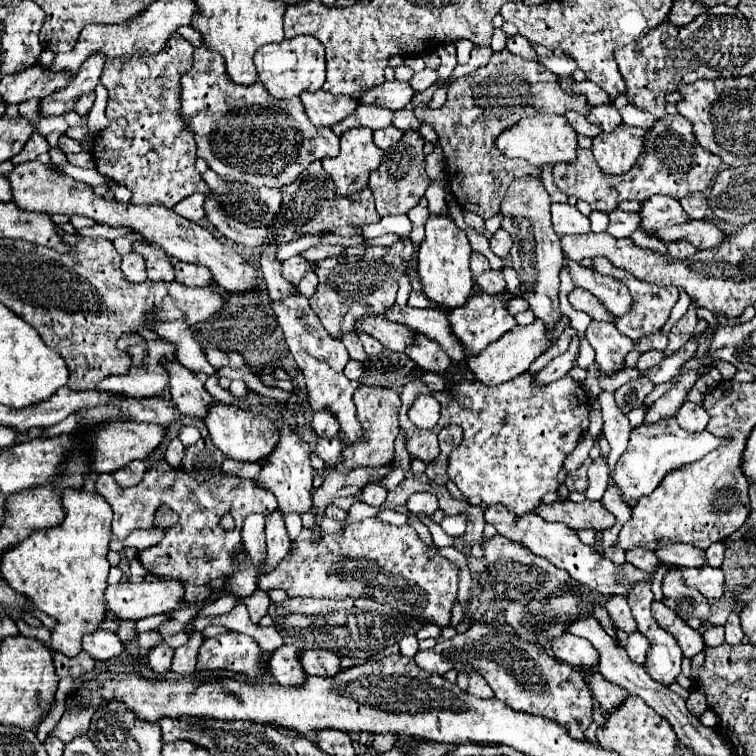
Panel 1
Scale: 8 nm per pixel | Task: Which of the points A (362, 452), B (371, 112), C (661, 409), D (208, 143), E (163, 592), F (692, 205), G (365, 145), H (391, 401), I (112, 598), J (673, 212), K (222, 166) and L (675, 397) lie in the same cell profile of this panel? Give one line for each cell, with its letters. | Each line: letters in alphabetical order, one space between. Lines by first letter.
A H
B
C L
D K
E I
F
G
J

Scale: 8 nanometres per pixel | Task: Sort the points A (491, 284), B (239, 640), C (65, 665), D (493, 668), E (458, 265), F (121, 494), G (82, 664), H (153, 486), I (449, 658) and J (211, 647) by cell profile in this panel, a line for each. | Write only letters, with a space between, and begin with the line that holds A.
A
B J
C G
D I
E
F H

